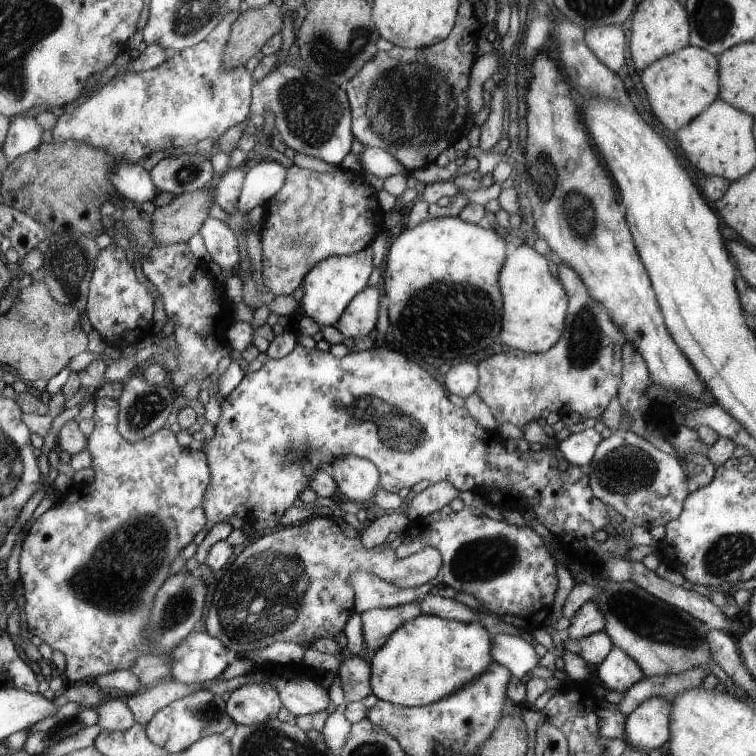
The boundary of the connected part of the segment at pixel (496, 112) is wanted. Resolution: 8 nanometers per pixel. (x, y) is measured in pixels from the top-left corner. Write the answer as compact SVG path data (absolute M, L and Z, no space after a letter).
M500 84L491 93L490 114L481 126L479 146L482 150L491 150L502 139L504 130L504 92Z

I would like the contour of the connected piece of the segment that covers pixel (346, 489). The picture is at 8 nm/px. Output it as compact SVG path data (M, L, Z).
M344 454L329 464L328 469L337 482L338 490L348 501L357 502L360 506L371 504L380 486L380 473L370 459Z

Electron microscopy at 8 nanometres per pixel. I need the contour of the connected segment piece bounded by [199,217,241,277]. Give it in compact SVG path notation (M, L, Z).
M208 217L199 230L213 261L227 274L234 275L234 268L241 258L237 235L226 222Z

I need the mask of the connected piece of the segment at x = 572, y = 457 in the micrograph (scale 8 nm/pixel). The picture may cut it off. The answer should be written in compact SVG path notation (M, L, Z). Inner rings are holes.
M586 427L582 432L572 433L565 440L558 442L558 454L574 466L590 464L602 439L596 429Z

